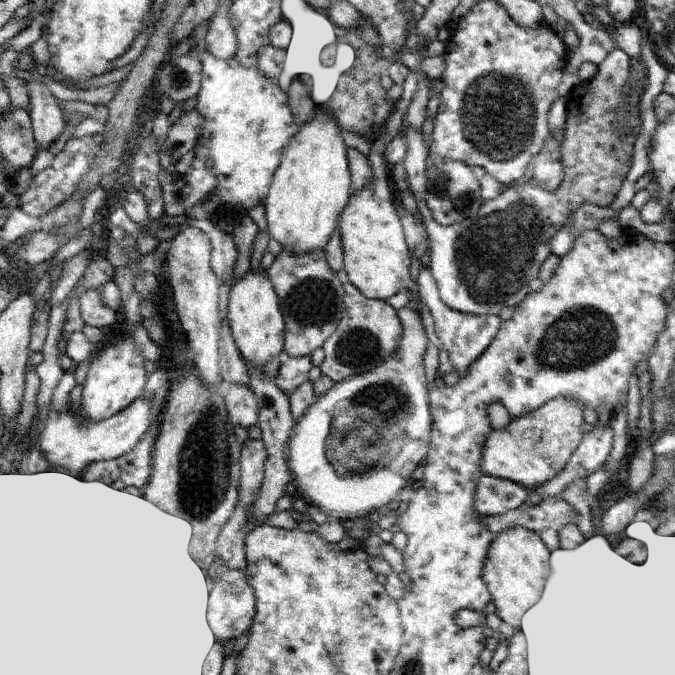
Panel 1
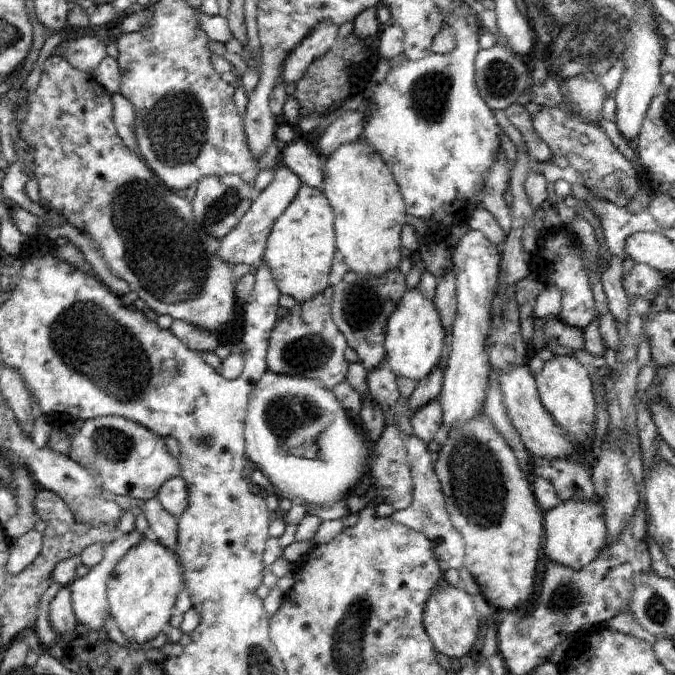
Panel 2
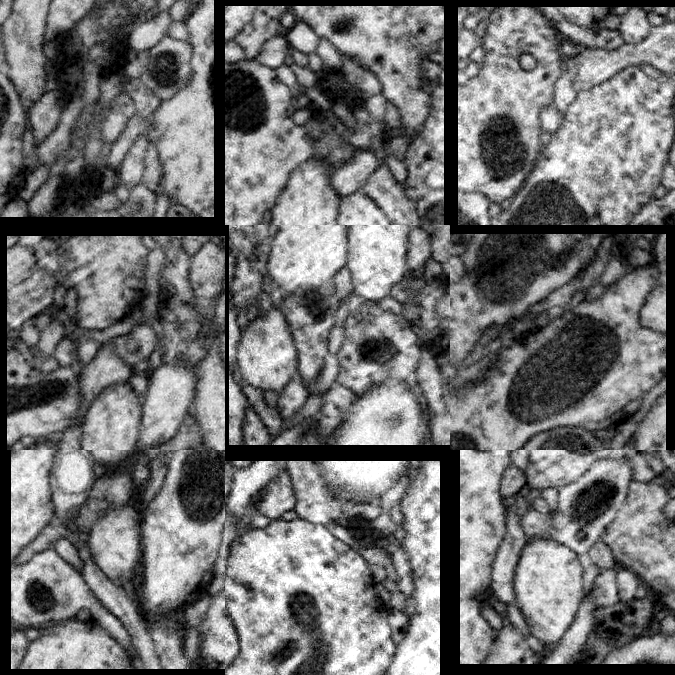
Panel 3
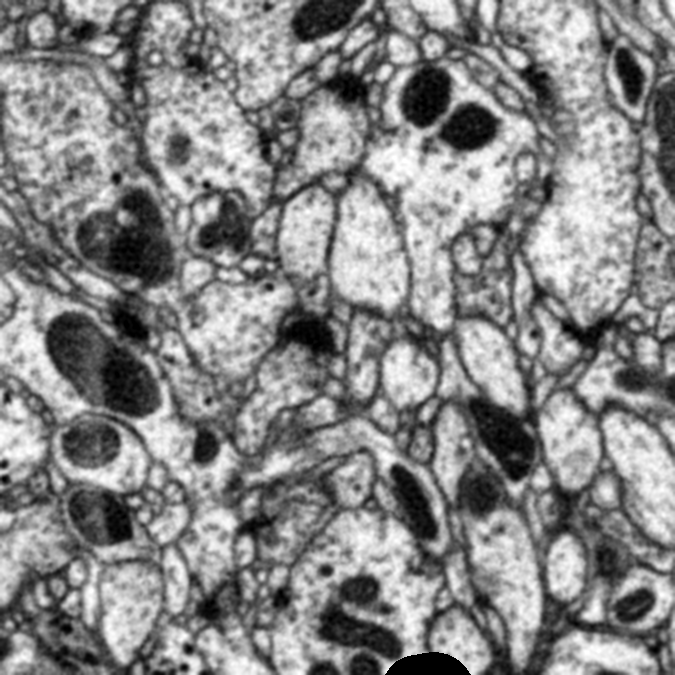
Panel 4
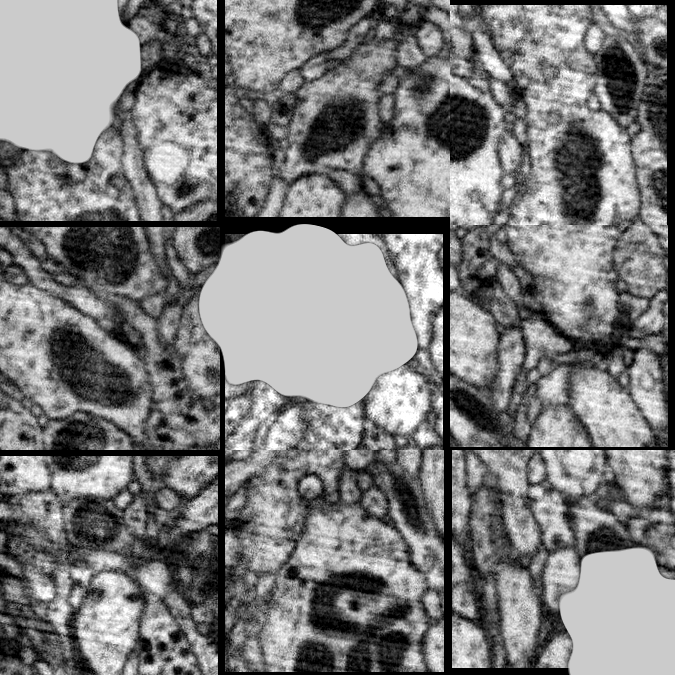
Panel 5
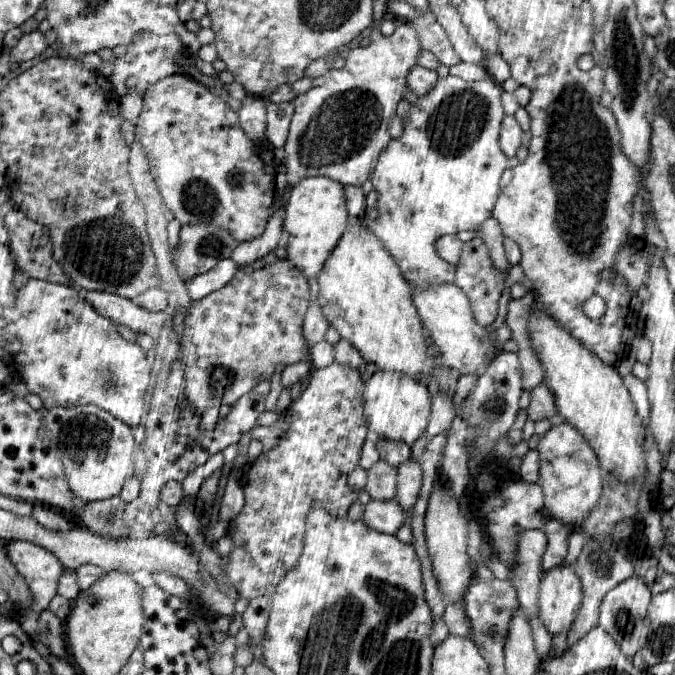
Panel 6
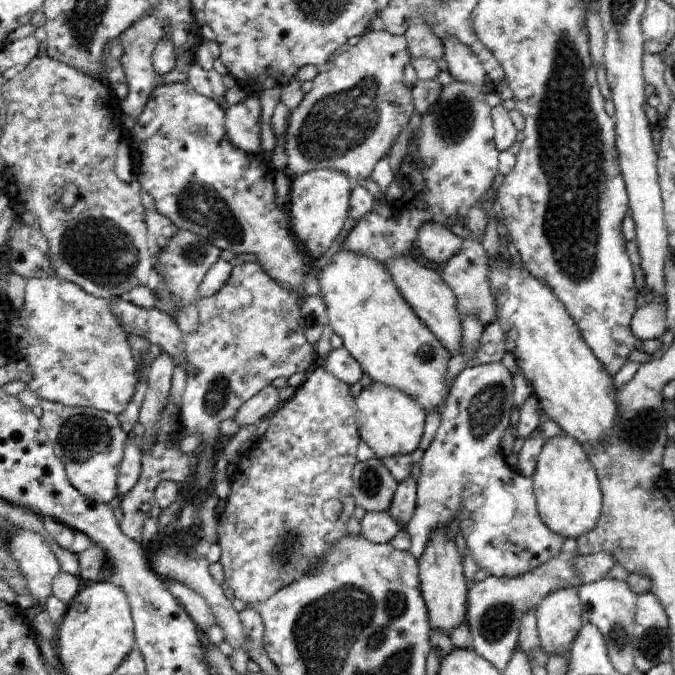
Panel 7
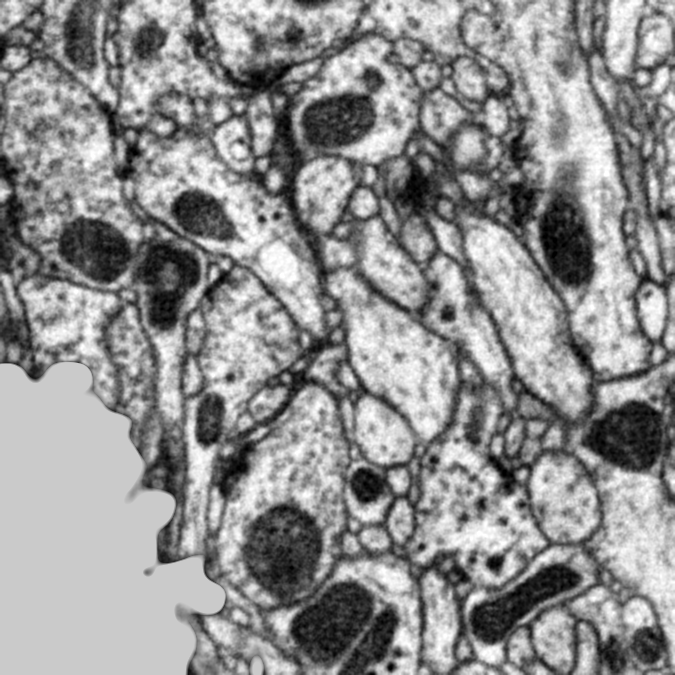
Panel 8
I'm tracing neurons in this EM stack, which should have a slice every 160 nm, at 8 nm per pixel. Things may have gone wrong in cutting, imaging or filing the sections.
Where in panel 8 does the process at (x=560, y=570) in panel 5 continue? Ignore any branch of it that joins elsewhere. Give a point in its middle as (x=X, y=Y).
(x=554, y=632)

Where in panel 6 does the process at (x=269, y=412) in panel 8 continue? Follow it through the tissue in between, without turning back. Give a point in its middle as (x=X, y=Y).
(x=174, y=445)

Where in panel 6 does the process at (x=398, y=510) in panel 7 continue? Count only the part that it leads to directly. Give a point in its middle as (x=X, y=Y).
(x=409, y=474)

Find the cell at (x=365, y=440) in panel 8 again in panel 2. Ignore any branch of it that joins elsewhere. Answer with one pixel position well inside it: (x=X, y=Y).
(x=415, y=338)

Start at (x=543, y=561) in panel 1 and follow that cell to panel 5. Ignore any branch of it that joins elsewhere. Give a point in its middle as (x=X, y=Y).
(x=106, y=627)

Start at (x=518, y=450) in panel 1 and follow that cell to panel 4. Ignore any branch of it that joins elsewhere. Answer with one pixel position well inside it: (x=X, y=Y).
(x=95, y=450)

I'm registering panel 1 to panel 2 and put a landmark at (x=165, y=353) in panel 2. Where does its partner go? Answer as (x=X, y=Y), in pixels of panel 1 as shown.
(x=509, y=353)

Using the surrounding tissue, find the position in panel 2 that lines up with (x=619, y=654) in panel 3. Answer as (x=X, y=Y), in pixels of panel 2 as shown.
(x=65, y=665)

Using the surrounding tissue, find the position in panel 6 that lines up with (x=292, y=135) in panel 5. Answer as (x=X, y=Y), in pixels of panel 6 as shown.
(x=293, y=143)

